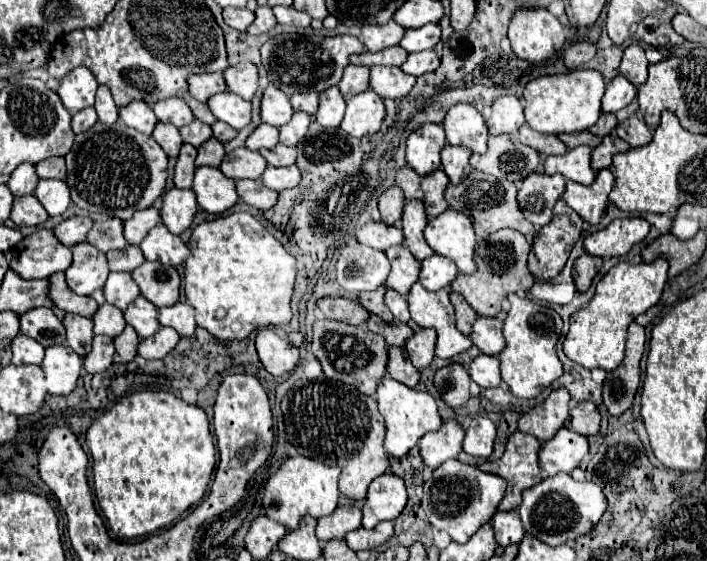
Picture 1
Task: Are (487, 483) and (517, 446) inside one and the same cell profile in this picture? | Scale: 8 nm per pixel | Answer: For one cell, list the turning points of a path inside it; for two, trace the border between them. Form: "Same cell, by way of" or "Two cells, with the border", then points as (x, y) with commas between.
Two cells, with the border (477, 467), (483, 472), (496, 474), (504, 478), (504, 481), (507, 481), (507, 489), (503, 499), (499, 502), (498, 509)

